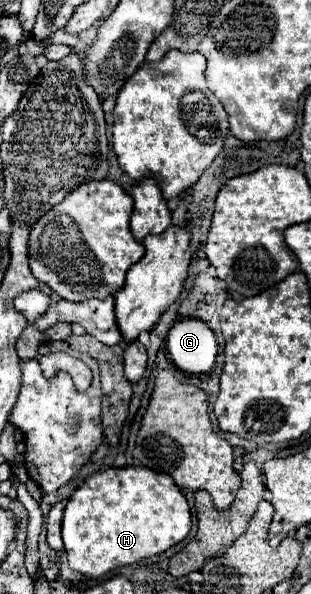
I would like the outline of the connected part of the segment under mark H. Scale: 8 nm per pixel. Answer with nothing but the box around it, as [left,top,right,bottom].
[61,466,189,578]

